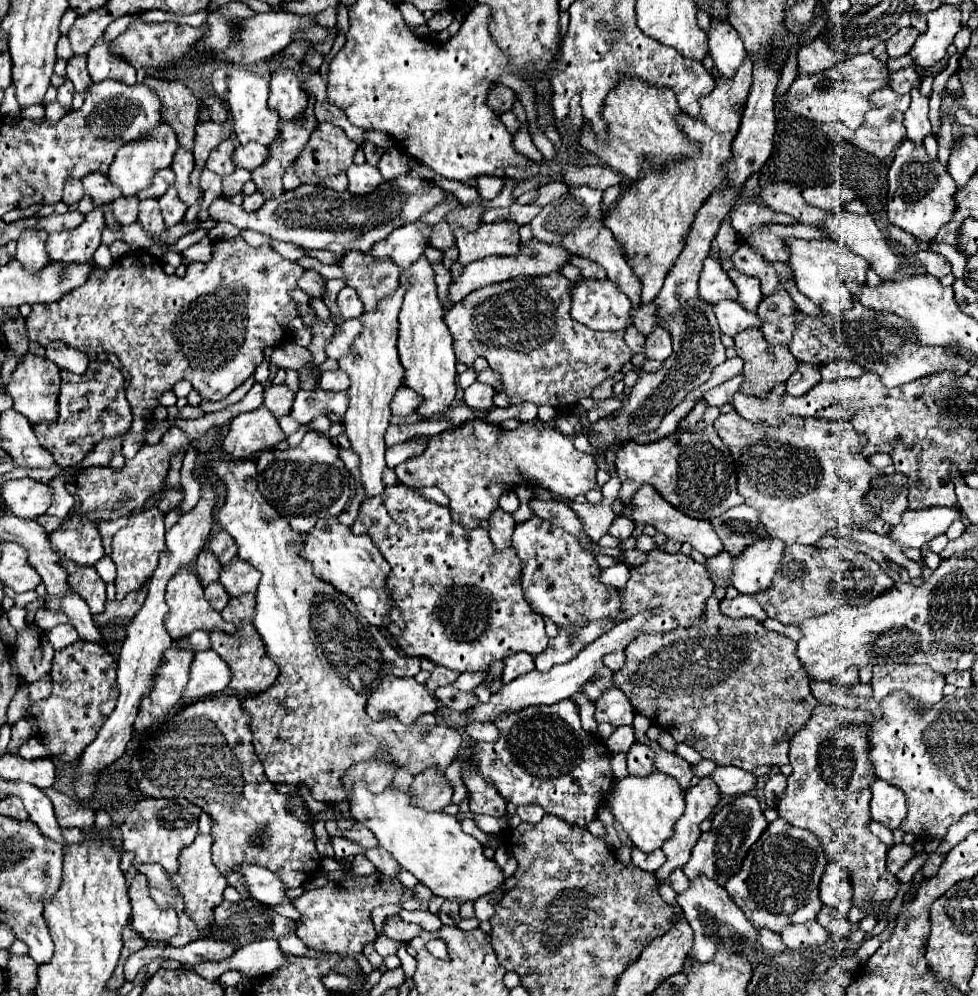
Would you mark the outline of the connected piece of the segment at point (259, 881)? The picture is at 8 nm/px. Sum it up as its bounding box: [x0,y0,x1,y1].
[240,864,300,920]

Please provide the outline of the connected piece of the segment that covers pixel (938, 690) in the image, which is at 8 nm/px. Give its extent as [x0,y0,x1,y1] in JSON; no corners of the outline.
[872,664,944,706]

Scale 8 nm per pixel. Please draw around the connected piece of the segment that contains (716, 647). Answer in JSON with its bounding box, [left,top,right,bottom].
[614,596,818,770]

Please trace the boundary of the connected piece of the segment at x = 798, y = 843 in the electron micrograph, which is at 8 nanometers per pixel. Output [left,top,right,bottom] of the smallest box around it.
[724,818,826,932]

